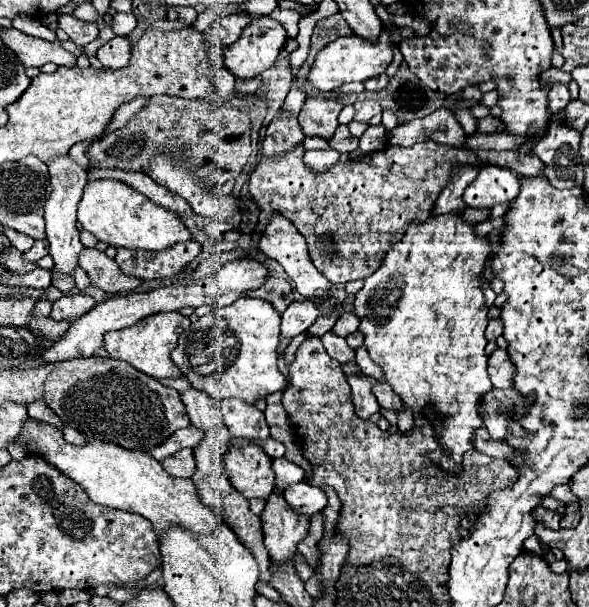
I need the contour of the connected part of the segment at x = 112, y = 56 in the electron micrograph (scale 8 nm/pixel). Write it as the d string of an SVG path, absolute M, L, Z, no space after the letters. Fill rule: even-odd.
M116 36L97 51L97 58L105 68L124 68L130 60L130 40Z

